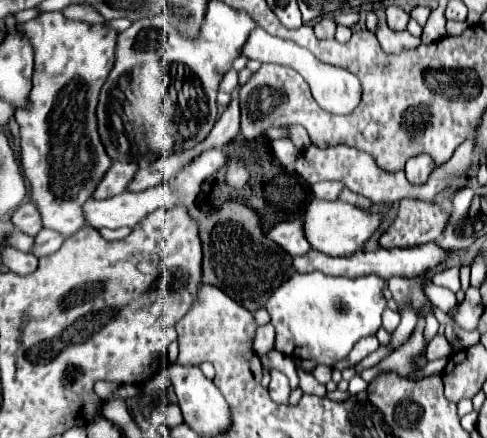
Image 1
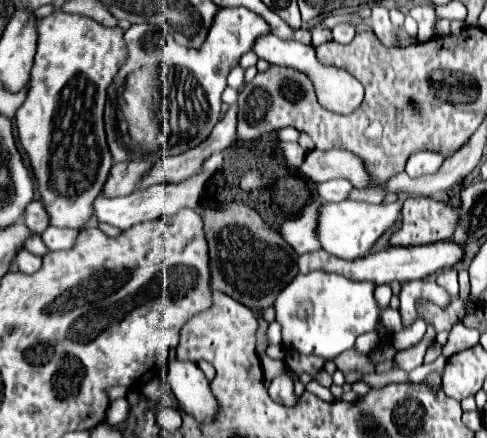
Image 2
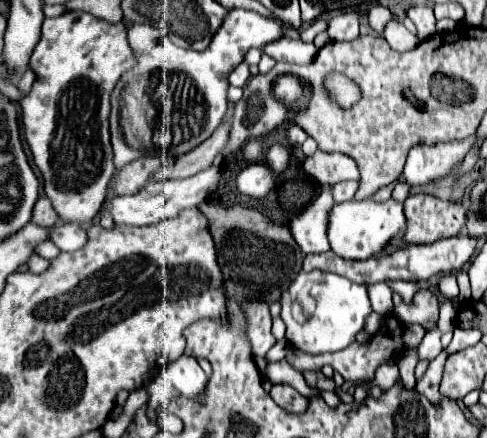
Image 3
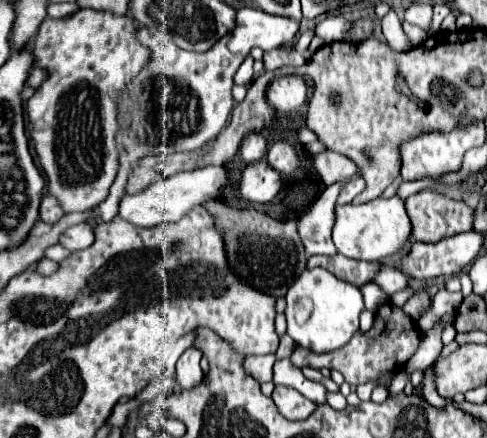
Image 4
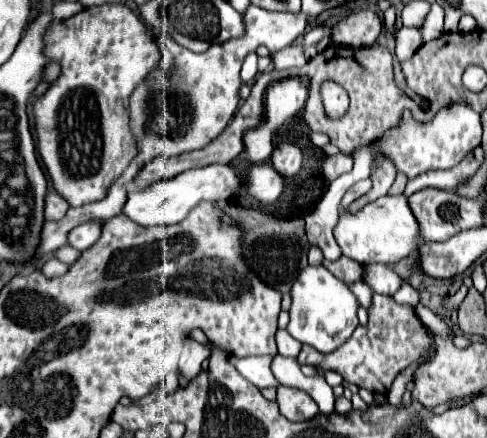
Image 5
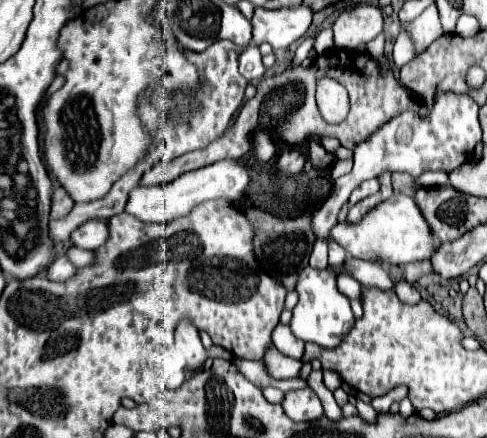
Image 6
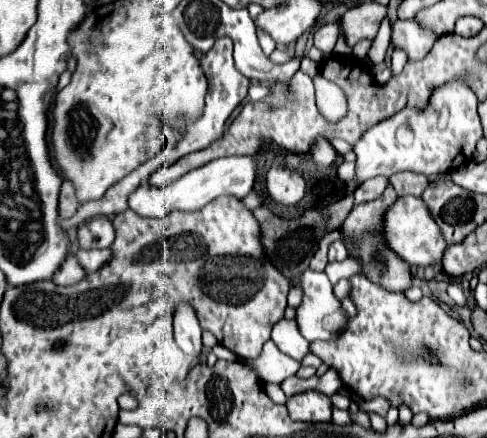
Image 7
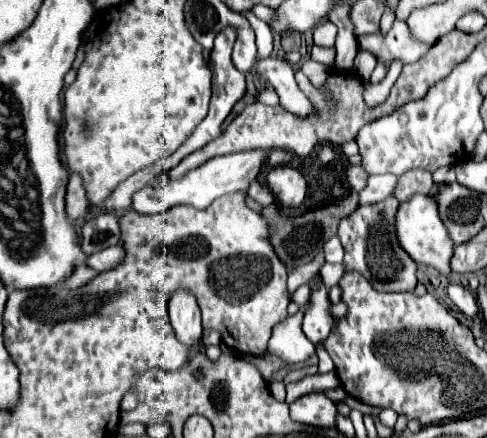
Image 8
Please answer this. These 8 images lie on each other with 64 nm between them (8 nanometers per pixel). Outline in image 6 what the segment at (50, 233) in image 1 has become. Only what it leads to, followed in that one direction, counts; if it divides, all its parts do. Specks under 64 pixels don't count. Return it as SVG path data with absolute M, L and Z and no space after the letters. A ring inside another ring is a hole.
M88 220L72 232L72 242L84 250L96 250L108 242L108 234L106 220Z

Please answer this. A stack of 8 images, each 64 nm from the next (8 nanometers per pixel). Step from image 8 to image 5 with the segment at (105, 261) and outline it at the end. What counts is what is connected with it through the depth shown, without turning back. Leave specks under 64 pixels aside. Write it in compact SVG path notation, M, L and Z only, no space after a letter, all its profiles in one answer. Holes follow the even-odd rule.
M64 246L64 248L60 248L56 252L56 258L62 260L62 262L66 262L66 264L74 264L80 258L80 252L76 248L72 248L72 246Z

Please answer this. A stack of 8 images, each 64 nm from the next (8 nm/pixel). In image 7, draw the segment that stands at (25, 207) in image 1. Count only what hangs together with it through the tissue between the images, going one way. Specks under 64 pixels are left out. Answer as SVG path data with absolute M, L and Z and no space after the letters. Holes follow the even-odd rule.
M64 180L62 190L60 190L60 216L62 218L72 218L78 210L80 202L76 198L76 188L70 180Z

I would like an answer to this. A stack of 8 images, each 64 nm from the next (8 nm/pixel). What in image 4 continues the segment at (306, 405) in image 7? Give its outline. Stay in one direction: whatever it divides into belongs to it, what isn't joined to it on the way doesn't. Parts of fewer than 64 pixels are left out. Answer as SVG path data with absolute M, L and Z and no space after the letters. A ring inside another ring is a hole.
M276 386L272 400L276 402L280 414L286 416L288 420L304 420L316 410L316 404L312 404L306 396L302 396L294 388L286 388L286 386Z

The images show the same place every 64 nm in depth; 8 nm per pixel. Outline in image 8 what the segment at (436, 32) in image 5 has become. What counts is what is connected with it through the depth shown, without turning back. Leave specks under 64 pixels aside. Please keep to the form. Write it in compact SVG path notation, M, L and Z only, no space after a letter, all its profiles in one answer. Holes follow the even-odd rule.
M396 20L388 34L382 34L378 30L373 34L359 37L358 50L371 52L378 62L388 66L394 60L402 60L402 64L414 62L428 50L428 46L420 46L418 42L414 42L410 38L408 26L400 20Z

